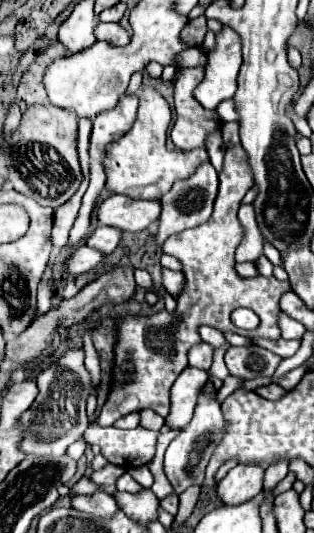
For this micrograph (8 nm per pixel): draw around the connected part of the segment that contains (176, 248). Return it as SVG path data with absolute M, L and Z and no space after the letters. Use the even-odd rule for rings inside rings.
M233 146L227 148L225 152L225 160L223 160L223 170L219 172L219 196L215 200L215 210L213 216L209 218L209 222L205 222L205 226L197 226L193 230L183 230L181 234L169 236L167 242L163 244L163 252L175 256L181 262L181 272L185 276L185 284L183 284L183 292L177 298L177 306L179 306L179 314L171 314L167 310L159 310L153 316L121 316L117 318L117 342L115 342L115 360L113 360L113 380L111 380L111 390L107 396L107 402L101 408L101 414L97 418L99 426L113 426L119 418L131 414L131 412L139 412L145 408L155 410L157 414L161 414L163 418L169 416L171 410L171 386L175 382L175 378L187 368L187 352L195 346L201 344L201 336L199 336L199 326L209 324L221 332L235 332L235 334L243 334L249 338L267 338L267 340L275 340L279 336L279 328L277 328L277 316L279 316L279 298L281 294L289 292L291 286L289 282L279 282L277 278L241 278L235 272L235 248L243 238L243 230L241 224L237 220L237 210L239 204L243 200L243 196L251 190L253 186L253 174L249 170L249 166L245 166L245 152L241 146ZM235 308L251 308L259 318L261 324L259 328L245 332L235 328L235 324L231 322L231 312Z

